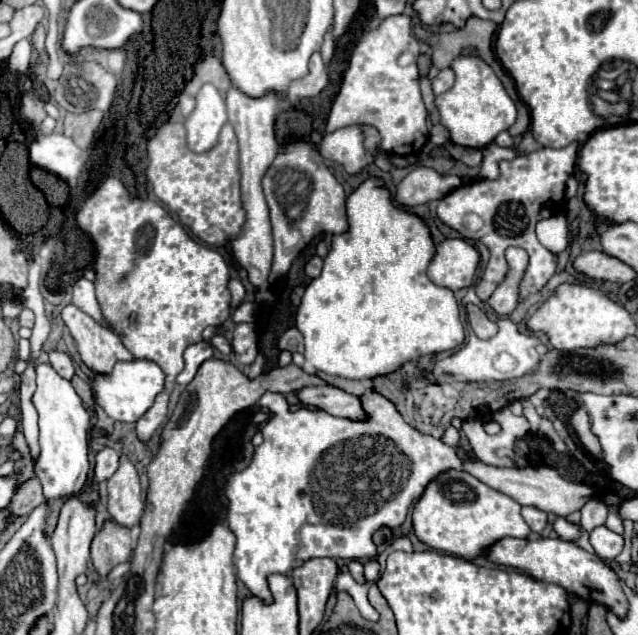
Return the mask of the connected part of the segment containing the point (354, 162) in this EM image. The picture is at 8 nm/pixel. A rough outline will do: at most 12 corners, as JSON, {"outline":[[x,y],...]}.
{"outline":[[363,125],[325,135],[323,159],[359,175],[377,157],[365,147]]}

